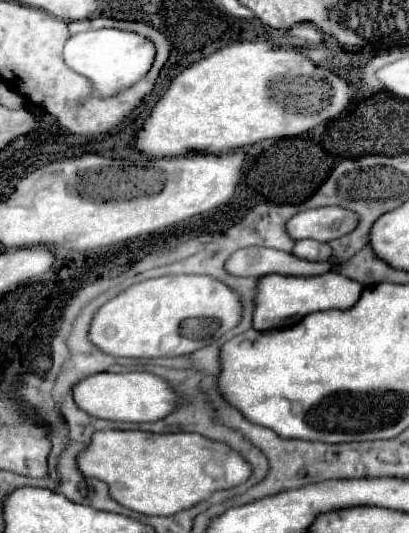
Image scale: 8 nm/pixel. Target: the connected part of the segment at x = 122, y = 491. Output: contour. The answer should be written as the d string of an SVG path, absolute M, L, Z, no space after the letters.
M140 430L94 432L88 450L78 456L84 476L94 476L110 486L110 496L122 506L148 514L170 516L208 500L218 490L230 490L252 476L252 466L224 442L208 440L194 432L152 434Z

